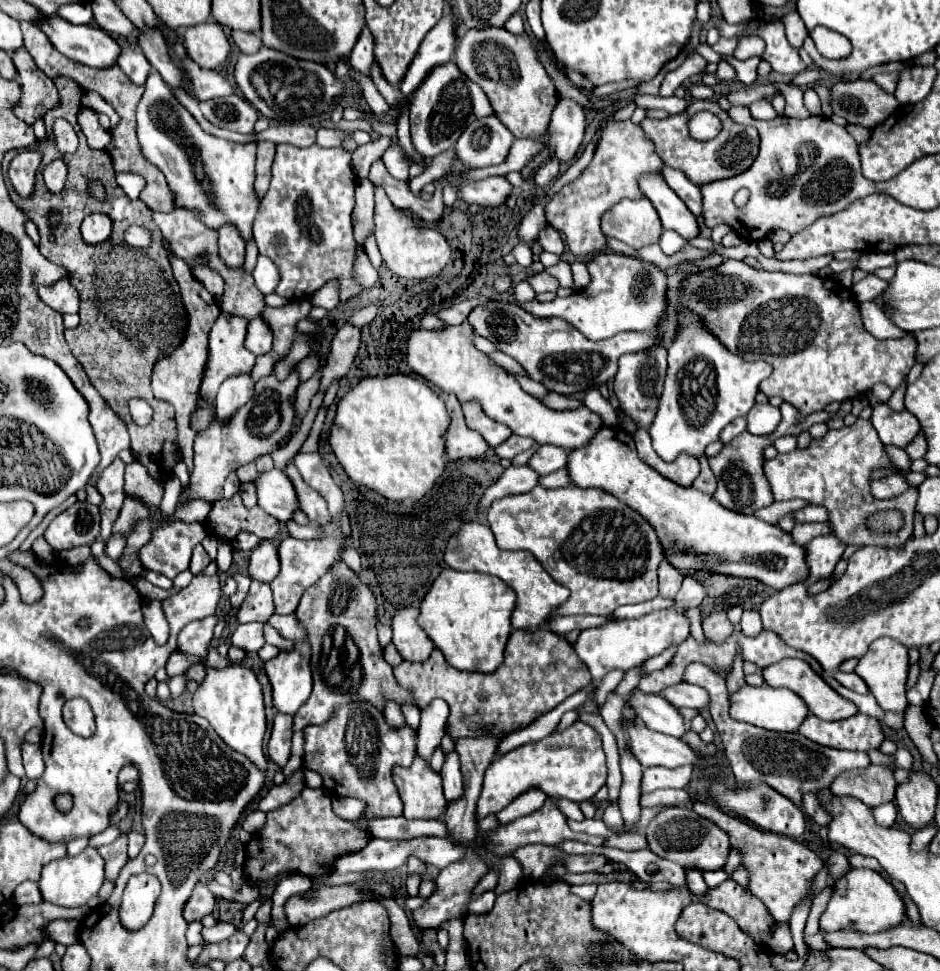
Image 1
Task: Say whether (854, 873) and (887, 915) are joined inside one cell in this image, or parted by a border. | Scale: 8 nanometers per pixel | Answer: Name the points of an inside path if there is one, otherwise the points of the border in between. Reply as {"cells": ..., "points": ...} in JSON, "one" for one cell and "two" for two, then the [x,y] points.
{"cells":"one","points":[[881,913]]}

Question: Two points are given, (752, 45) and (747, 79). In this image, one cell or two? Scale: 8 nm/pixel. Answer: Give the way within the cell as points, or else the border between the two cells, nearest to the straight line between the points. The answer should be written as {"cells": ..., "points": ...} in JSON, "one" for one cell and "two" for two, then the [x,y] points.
{"cells":"two","points":[[732,57],[735,57],[737,60],[745,61],[752,57],[763,56]]}

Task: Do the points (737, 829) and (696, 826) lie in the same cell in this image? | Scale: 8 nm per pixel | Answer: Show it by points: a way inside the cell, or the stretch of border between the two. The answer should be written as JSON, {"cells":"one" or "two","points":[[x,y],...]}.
{"cells":"two","points":[[693,809],[699,816],[710,820],[729,835],[730,849]]}

